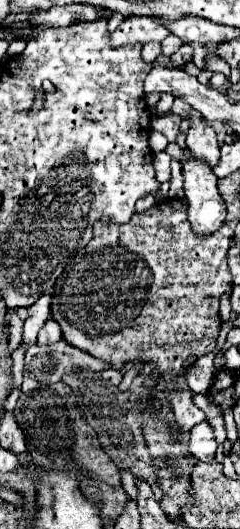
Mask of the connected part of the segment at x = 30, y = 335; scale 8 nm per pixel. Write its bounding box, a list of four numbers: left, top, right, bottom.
[23,295,51,345]

